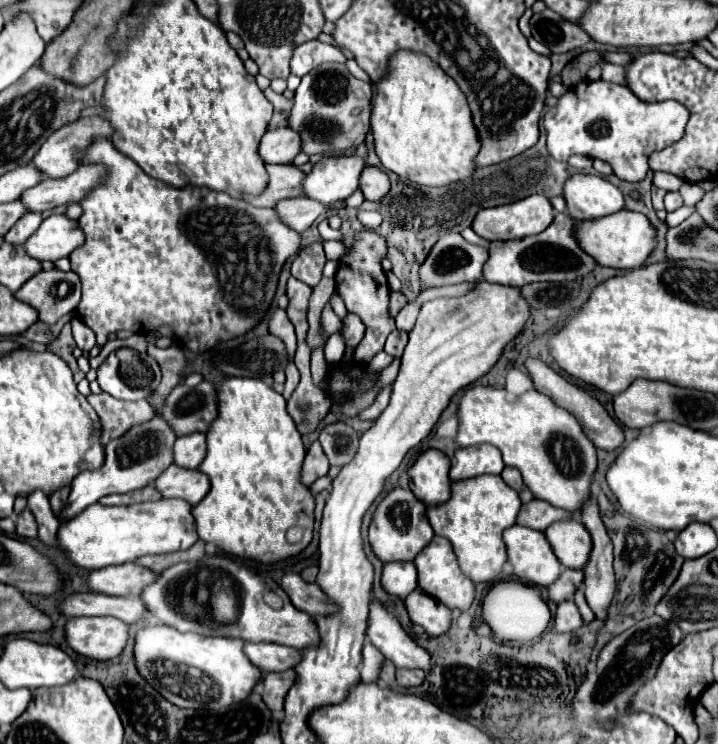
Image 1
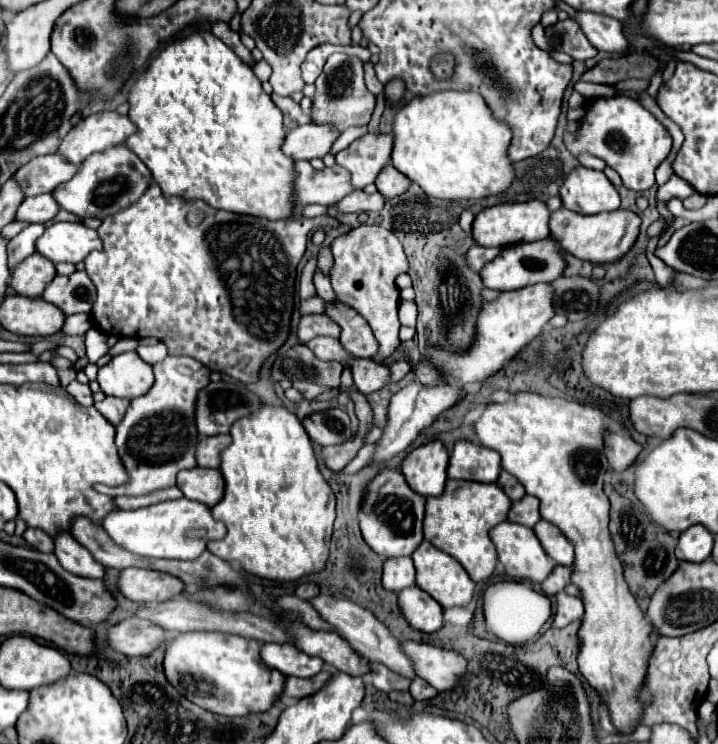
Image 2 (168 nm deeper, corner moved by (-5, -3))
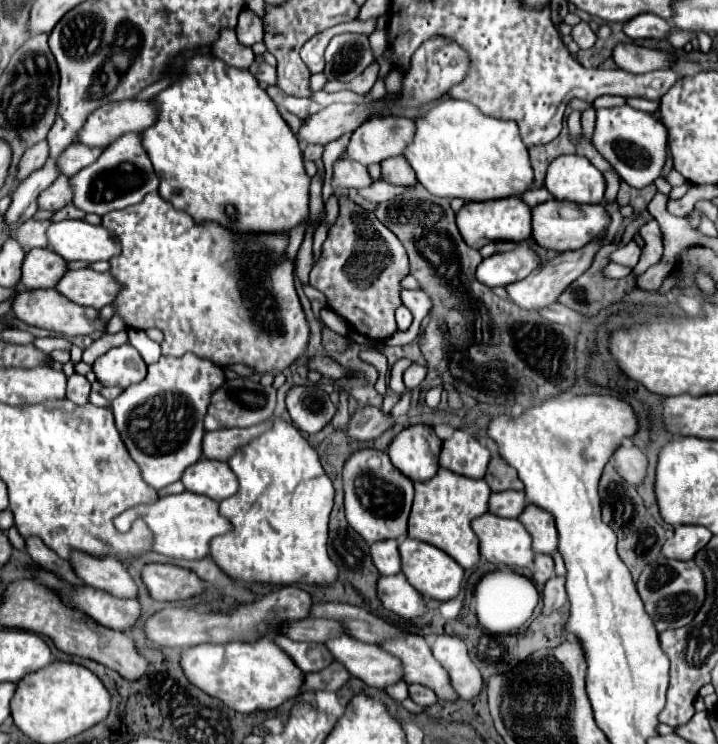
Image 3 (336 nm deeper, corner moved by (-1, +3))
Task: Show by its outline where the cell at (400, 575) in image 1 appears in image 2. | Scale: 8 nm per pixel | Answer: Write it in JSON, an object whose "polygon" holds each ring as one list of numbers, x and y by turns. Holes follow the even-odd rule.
{"polygon":[[411,557,385,559,383,563,383,587,387,591,401,591,415,583,415,567]]}

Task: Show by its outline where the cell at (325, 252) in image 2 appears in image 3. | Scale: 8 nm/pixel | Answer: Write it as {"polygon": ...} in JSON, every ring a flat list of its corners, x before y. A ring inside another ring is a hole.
{"polygon":[[331,195,329,199,327,199,327,205,325,205,325,219,323,219,323,223,327,223,327,227,331,227,337,219,339,215,339,201,337,201,337,197,335,195]]}

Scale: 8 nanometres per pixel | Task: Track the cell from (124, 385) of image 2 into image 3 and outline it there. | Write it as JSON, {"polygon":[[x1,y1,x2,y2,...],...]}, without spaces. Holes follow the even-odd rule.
{"polygon":[[121,345,101,355,93,363,93,373,105,387,127,389,147,375,147,365,135,347]]}

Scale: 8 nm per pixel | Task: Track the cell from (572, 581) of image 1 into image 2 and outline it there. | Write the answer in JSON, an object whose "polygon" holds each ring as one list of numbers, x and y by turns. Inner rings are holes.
{"polygon":[[557,565,551,571,551,575,545,579,545,583,541,583,541,589,545,591,545,595,555,595,555,593,565,589,569,579,571,579,571,569,563,567,563,565]]}

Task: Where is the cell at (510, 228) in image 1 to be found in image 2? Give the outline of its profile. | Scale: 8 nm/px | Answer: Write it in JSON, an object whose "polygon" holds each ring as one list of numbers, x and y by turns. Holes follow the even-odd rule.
{"polygon":[[537,199,485,207,473,221,473,239,483,247,507,247,513,243,529,243,545,237,549,237,549,209,543,201]]}

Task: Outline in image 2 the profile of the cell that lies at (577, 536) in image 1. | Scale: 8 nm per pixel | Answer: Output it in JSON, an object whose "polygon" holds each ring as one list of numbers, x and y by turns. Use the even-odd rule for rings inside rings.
{"polygon":[[543,521,537,523,537,527,533,527,537,539,541,541,541,547,545,549,545,553,559,565,567,565,571,567,573,565,573,559,575,559,575,553,573,553,573,545,565,539,565,535,549,521]]}

